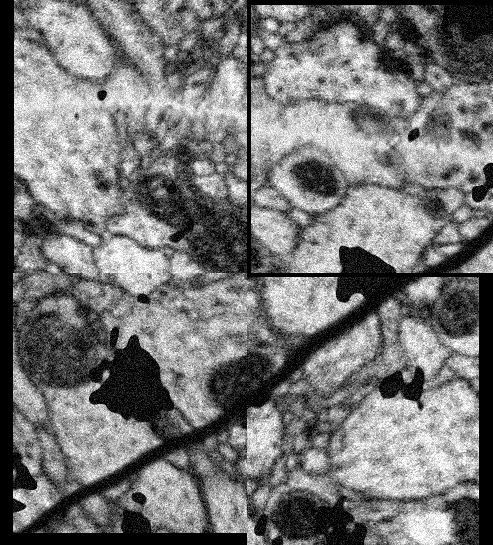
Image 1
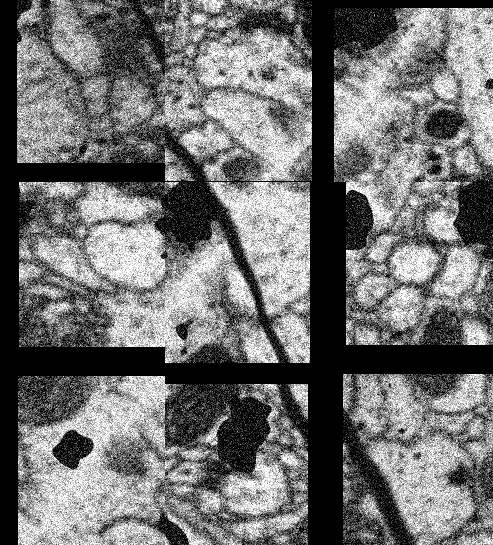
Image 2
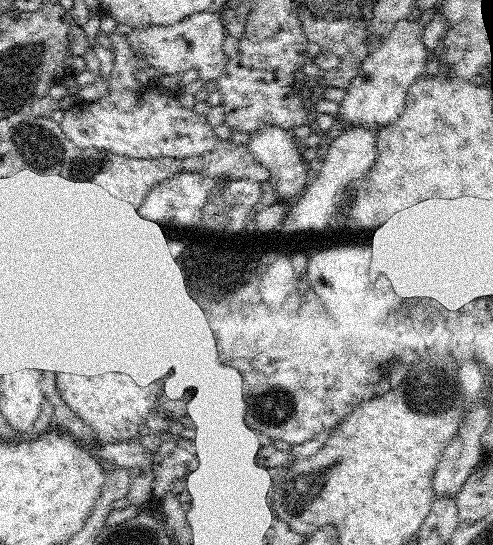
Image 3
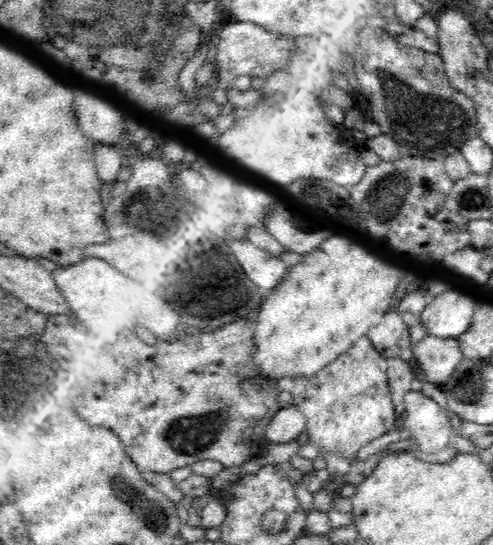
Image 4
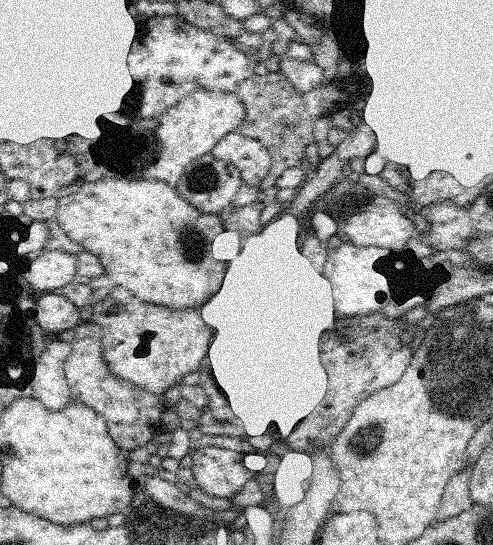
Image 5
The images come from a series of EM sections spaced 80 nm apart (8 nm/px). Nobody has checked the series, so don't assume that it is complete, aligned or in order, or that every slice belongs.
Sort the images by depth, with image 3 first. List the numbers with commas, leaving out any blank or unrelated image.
3, 4, 1, 2, 5

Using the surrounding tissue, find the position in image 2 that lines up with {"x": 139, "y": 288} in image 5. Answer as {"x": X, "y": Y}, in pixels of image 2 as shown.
{"x": 286, "y": 295}

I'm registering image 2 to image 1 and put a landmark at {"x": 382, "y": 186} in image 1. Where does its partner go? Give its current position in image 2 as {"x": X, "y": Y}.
{"x": 301, "y": 196}

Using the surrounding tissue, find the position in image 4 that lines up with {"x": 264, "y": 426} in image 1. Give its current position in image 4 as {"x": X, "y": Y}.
{"x": 276, "y": 490}

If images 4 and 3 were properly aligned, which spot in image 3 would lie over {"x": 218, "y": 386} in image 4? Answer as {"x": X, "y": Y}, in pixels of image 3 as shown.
{"x": 238, "y": 359}

